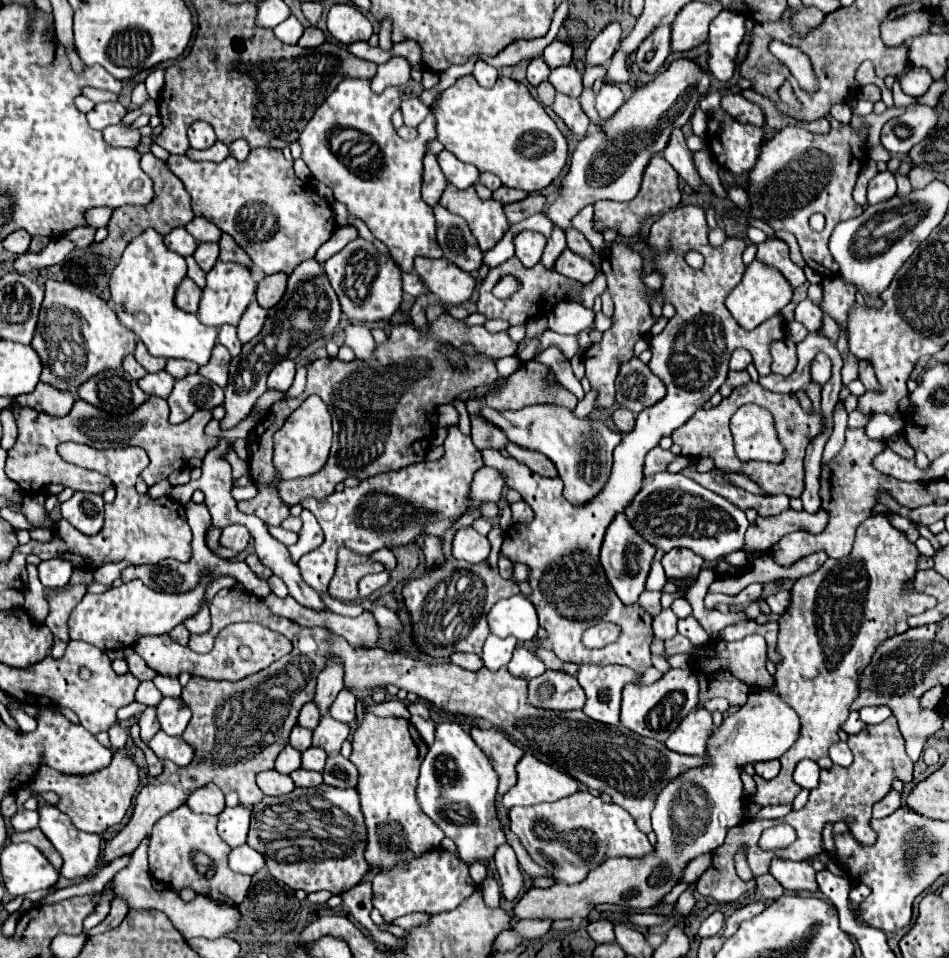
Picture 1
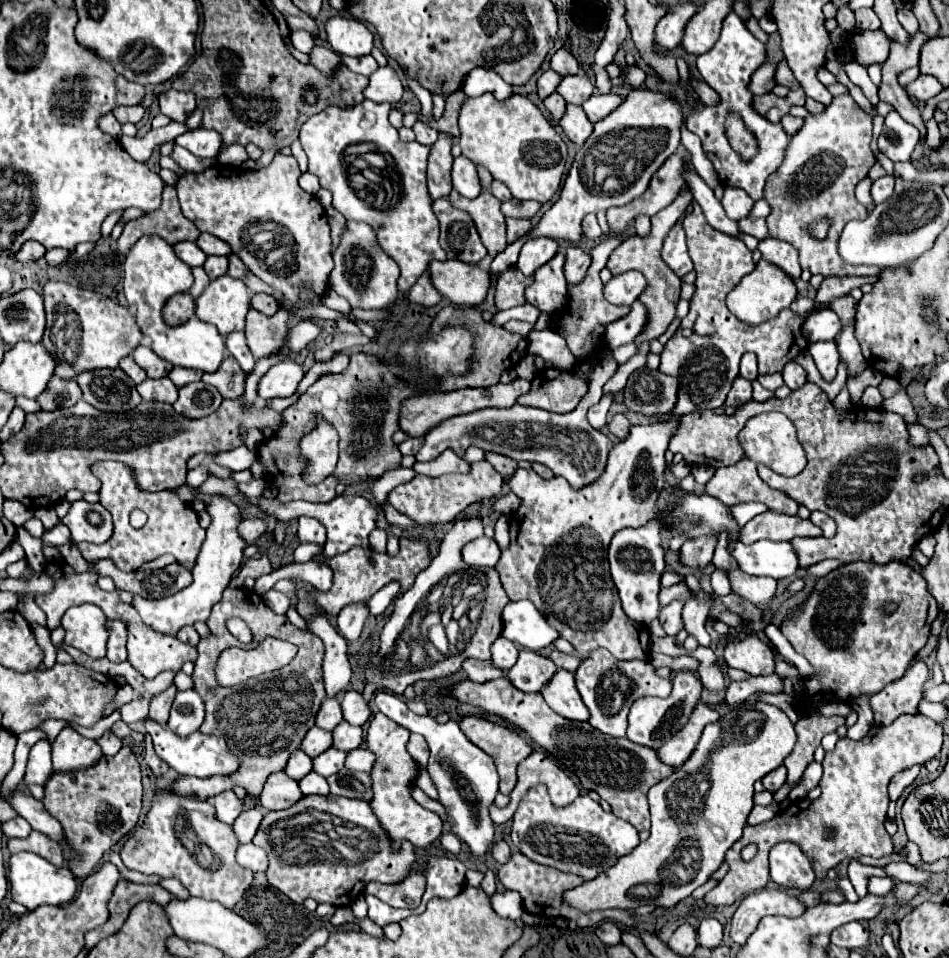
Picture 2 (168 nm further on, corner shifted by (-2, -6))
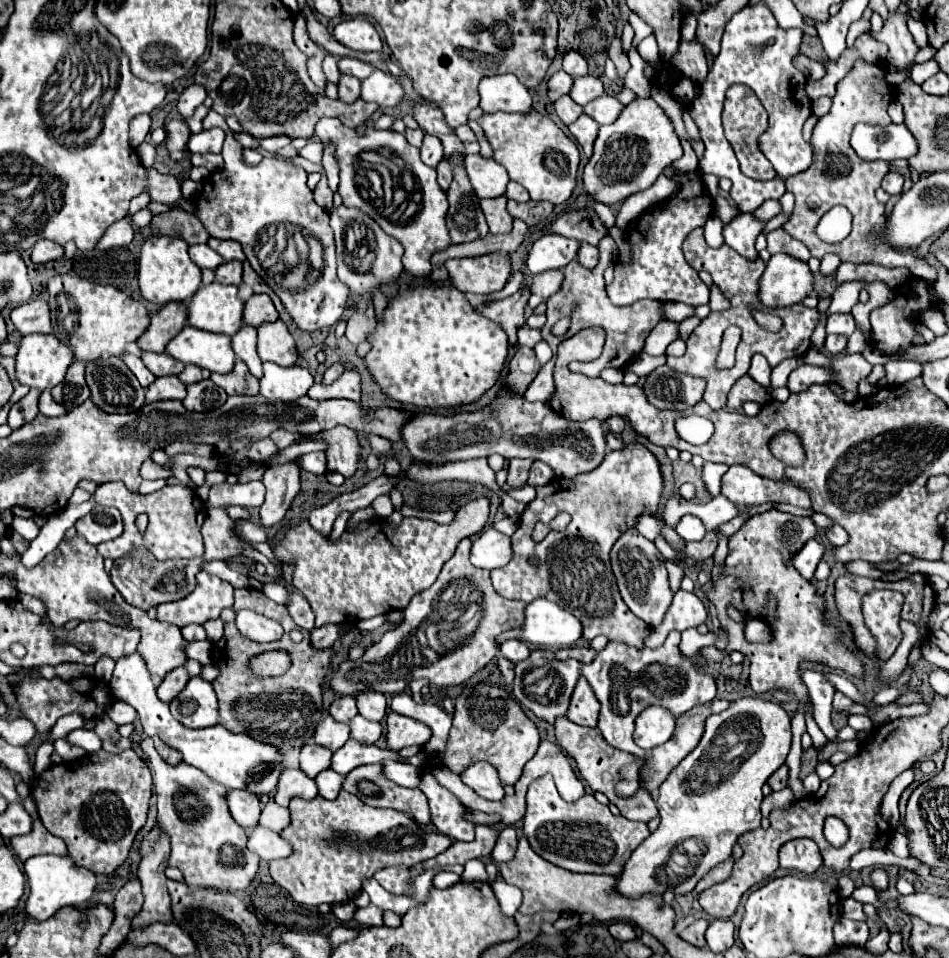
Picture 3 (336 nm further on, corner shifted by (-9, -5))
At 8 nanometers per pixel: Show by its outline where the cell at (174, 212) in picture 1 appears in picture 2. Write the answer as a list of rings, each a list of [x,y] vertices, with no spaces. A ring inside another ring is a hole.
[[[168,184],[164,186],[162,206],[158,210],[148,212],[138,220],[126,222],[124,232],[120,234],[120,238],[116,242],[118,252],[128,254],[128,250],[144,234],[156,234],[162,240],[166,240],[168,244],[176,244],[176,242],[182,242],[182,240],[196,242],[196,238],[200,236],[198,228],[194,228],[194,222],[190,222],[190,220],[186,220],[186,216],[182,216],[174,186],[168,186]]]

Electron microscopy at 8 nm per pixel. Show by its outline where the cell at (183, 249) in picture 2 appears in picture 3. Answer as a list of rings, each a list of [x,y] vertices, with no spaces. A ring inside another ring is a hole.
[[[191,245],[189,255],[201,269],[217,269],[223,263],[223,257],[207,245]]]

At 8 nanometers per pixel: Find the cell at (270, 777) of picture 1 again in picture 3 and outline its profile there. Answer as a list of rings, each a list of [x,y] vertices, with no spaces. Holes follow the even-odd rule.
[[[287,769],[281,773],[275,801],[283,807],[289,805],[293,797],[303,797],[303,799],[313,799],[317,797],[317,783],[315,779],[307,777],[301,769]]]

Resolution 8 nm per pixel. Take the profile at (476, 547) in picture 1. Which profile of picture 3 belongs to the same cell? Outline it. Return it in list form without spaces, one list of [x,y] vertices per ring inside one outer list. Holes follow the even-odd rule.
[[[493,527],[485,529],[475,539],[473,549],[471,549],[471,563],[475,567],[489,569],[489,571],[497,567],[505,567],[511,557],[513,557],[511,539]]]

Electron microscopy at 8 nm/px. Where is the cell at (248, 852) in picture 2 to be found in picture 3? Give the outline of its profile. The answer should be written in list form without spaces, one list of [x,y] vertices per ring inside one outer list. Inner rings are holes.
[[[255,827],[251,831],[247,847],[251,851],[255,851],[265,861],[273,861],[273,859],[281,859],[281,857],[289,857],[291,855],[289,843],[279,833],[269,831],[265,827]]]

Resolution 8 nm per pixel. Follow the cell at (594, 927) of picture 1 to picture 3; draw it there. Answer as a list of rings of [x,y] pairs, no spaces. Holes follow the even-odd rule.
[[[625,921],[611,923],[611,925],[609,925],[609,931],[611,931],[611,935],[613,935],[615,939],[619,939],[619,941],[631,941],[631,939],[637,937],[633,925],[631,925],[631,923],[625,923]]]

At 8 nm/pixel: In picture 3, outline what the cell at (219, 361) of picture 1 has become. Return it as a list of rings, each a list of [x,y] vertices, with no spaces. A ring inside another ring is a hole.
[[[237,361],[235,369],[227,375],[211,373],[211,381],[217,383],[227,391],[227,395],[257,395],[259,393],[259,379],[249,373],[245,363]]]

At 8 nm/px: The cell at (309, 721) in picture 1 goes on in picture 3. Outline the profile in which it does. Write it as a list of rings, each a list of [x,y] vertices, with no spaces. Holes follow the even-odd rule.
[[[339,697],[339,699],[335,699],[335,701],[331,703],[329,713],[331,713],[337,721],[341,721],[341,723],[349,723],[349,721],[359,713],[359,711],[357,711],[357,701],[355,701],[355,697]]]

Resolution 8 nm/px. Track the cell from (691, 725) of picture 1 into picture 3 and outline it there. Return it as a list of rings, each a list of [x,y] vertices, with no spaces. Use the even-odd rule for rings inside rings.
[[[713,699],[713,701],[705,703],[705,705],[693,707],[691,711],[687,711],[685,715],[681,715],[681,717],[677,719],[677,729],[675,729],[675,733],[673,733],[673,739],[669,739],[669,743],[665,743],[665,745],[661,745],[661,747],[655,747],[653,751],[647,753],[645,765],[643,765],[643,769],[641,769],[641,775],[643,775],[641,787],[647,789],[647,793],[649,793],[653,799],[657,799],[657,787],[663,783],[665,775],[669,775],[669,771],[671,771],[673,767],[677,767],[677,763],[679,763],[685,755],[689,755],[689,751],[693,751],[693,747],[697,747],[697,743],[699,743],[699,739],[701,739],[701,735],[703,735],[705,719],[707,719],[709,715],[713,715],[713,713],[725,711],[727,707],[729,707],[729,701],[725,701],[725,699]]]

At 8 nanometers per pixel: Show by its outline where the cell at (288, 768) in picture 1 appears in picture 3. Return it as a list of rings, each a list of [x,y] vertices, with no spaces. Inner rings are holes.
[[[305,745],[299,755],[301,771],[309,777],[317,777],[319,771],[325,771],[331,767],[331,751],[321,745]]]

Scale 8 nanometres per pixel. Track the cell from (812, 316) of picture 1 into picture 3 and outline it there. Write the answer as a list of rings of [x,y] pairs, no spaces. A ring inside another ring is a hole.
[[[833,313],[827,317],[827,333],[839,333],[849,337],[855,331],[855,321],[851,313]]]

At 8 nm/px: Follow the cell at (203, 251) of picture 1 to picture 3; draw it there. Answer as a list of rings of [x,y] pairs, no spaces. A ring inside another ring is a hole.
[[[225,261],[215,269],[215,279],[223,285],[239,285],[241,283],[241,263]]]

